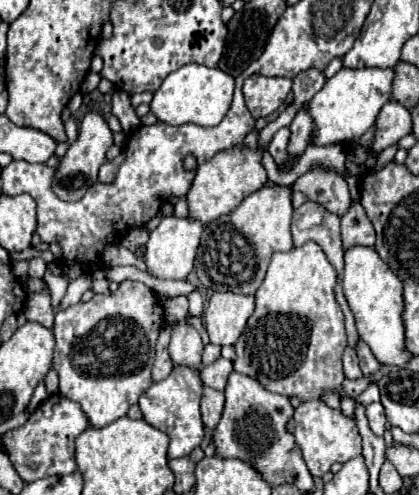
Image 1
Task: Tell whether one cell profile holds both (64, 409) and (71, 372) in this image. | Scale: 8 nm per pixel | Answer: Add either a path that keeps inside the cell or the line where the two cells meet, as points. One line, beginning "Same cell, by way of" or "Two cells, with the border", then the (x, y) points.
Two cells, with the border (59, 393), (64, 398), (69, 398), (80, 404), (84, 414), (88, 417), (89, 425)

